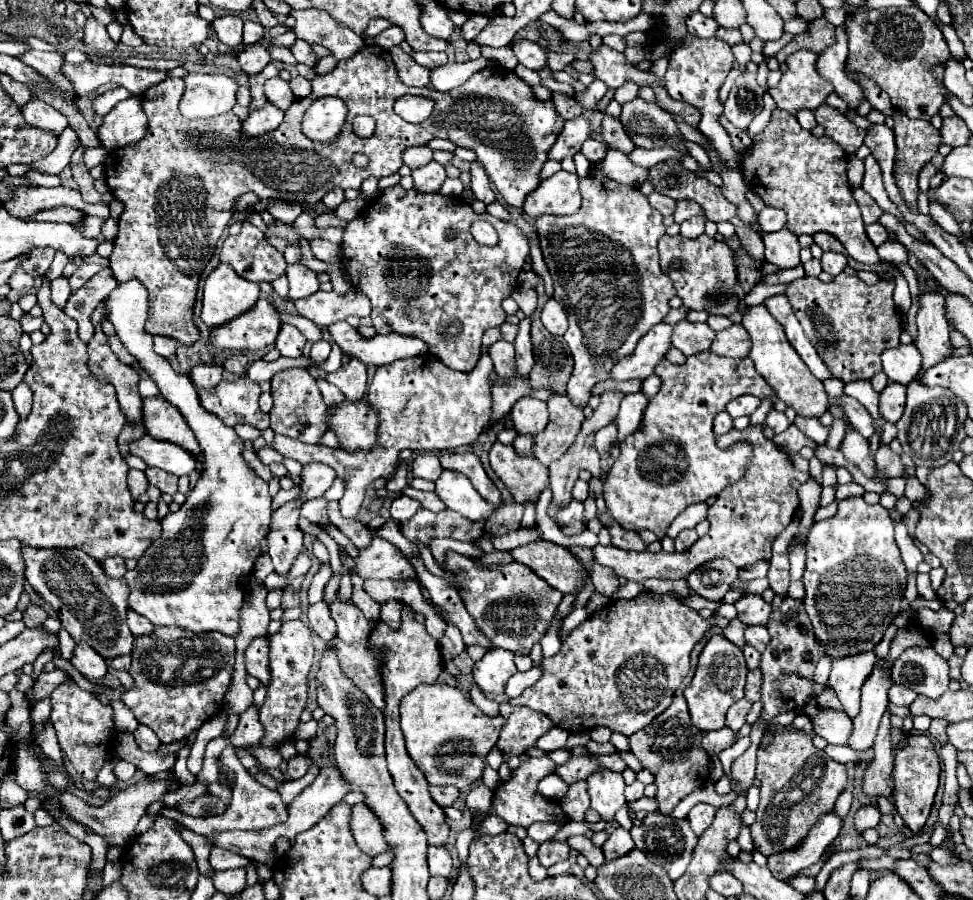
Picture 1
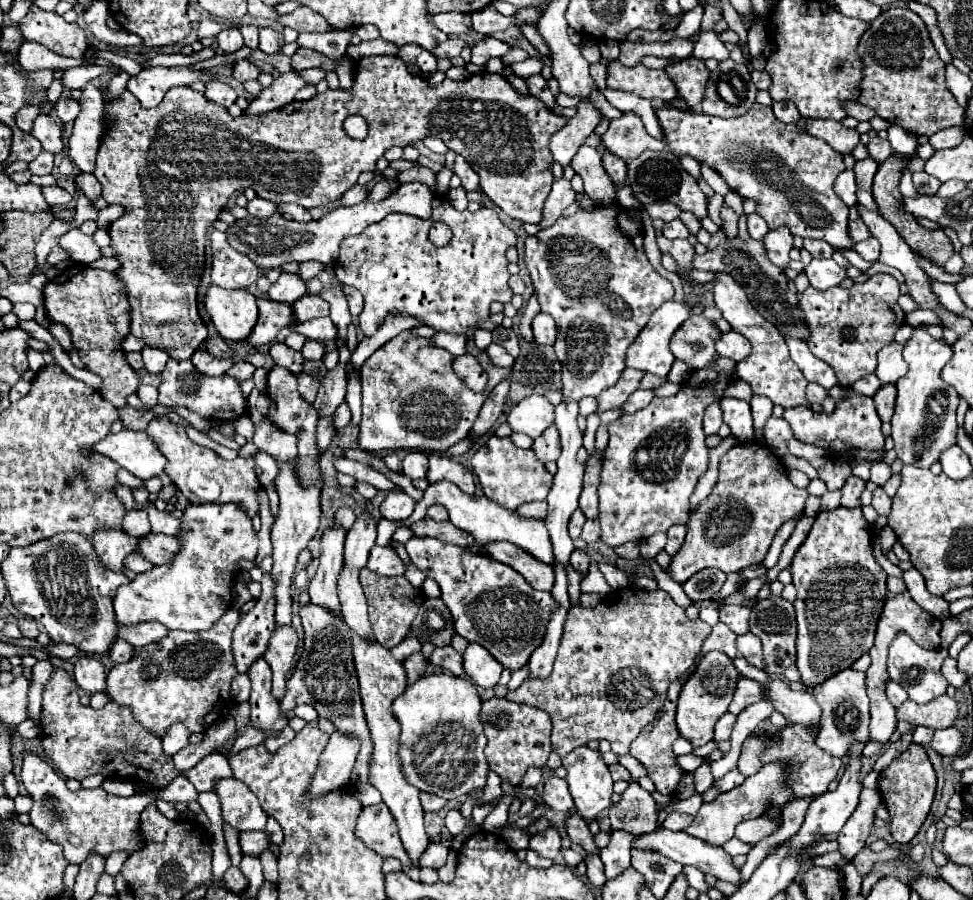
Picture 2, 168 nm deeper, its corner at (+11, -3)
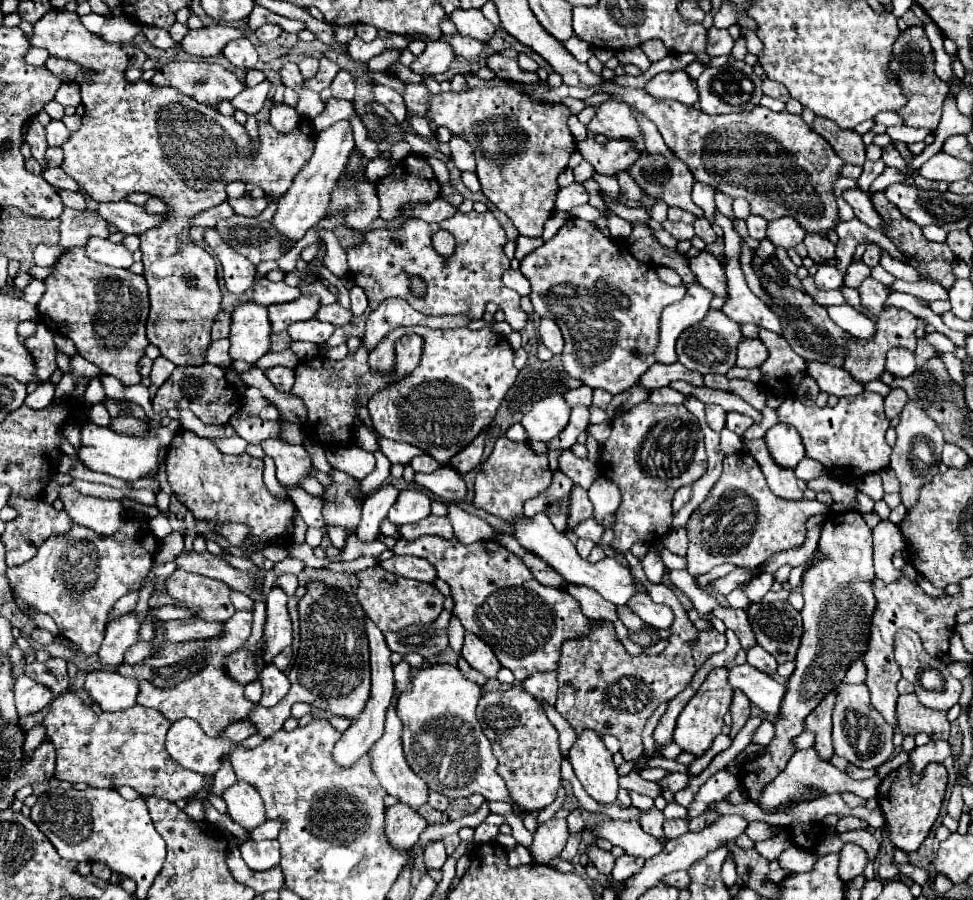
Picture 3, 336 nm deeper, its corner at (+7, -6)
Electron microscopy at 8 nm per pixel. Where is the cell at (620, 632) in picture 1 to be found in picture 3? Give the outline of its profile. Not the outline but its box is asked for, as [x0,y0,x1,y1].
[557,584,725,760]

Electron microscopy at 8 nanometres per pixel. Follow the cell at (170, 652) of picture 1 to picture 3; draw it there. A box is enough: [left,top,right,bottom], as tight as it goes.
[117,610,253,736]

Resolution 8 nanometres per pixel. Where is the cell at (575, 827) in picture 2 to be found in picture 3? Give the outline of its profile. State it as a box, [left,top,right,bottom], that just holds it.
[587,844,615,876]

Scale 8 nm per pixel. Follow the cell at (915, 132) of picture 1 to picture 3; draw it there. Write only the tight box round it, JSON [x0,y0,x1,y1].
[871,192,955,288]

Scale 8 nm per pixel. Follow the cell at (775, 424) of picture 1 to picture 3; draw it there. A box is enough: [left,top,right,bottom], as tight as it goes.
[765,424,805,468]

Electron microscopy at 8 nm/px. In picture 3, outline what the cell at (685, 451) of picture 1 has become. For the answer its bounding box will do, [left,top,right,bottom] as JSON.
[599,402,707,556]

